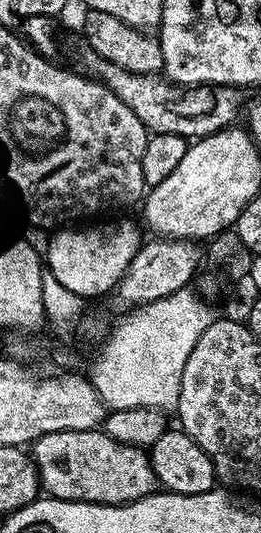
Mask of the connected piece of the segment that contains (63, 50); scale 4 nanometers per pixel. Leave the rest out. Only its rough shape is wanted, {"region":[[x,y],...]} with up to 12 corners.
{"region":[[54,17],[21,30],[45,58],[103,82],[151,134],[228,129],[233,86],[177,86],[105,60],[86,37],[55,42]]}

